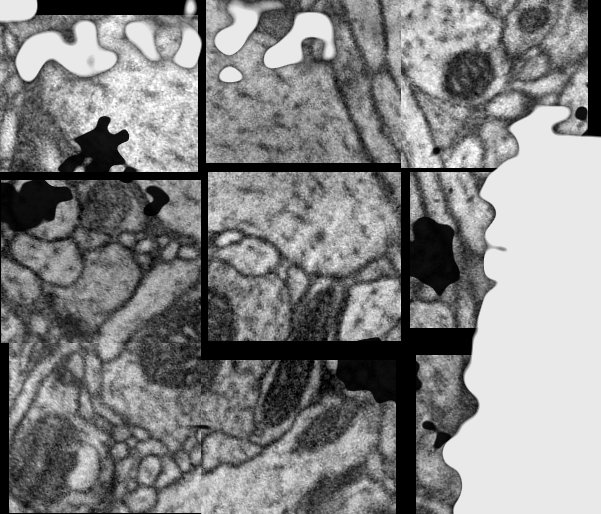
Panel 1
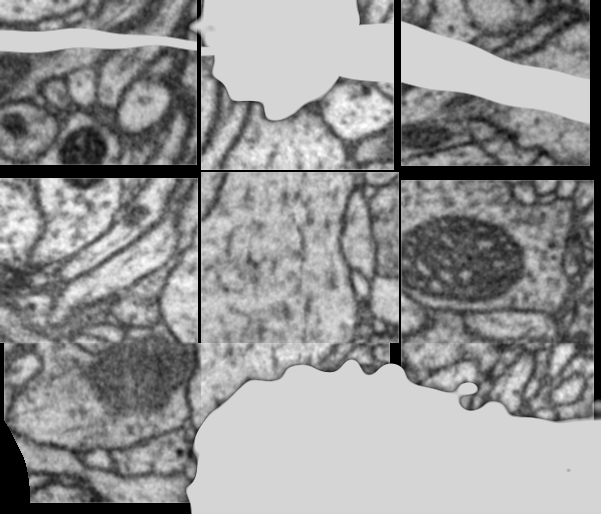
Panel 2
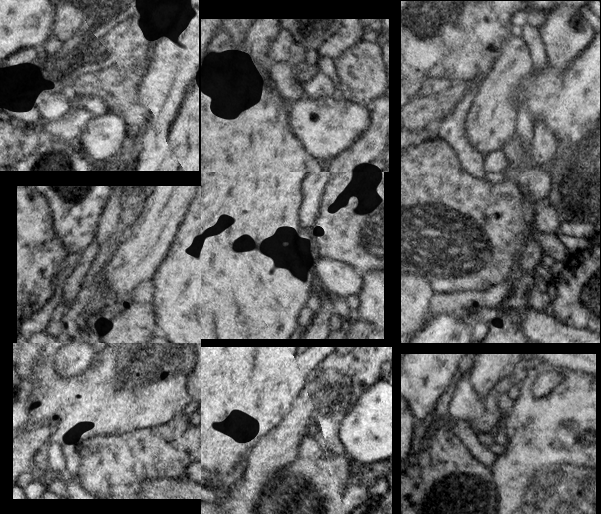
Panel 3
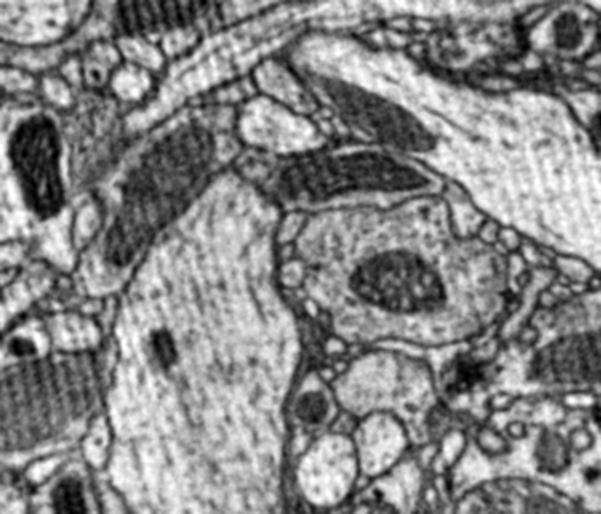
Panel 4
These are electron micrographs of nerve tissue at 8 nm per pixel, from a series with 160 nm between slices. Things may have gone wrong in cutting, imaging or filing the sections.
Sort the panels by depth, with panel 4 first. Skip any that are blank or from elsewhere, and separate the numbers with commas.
4, 1, 2, 3

